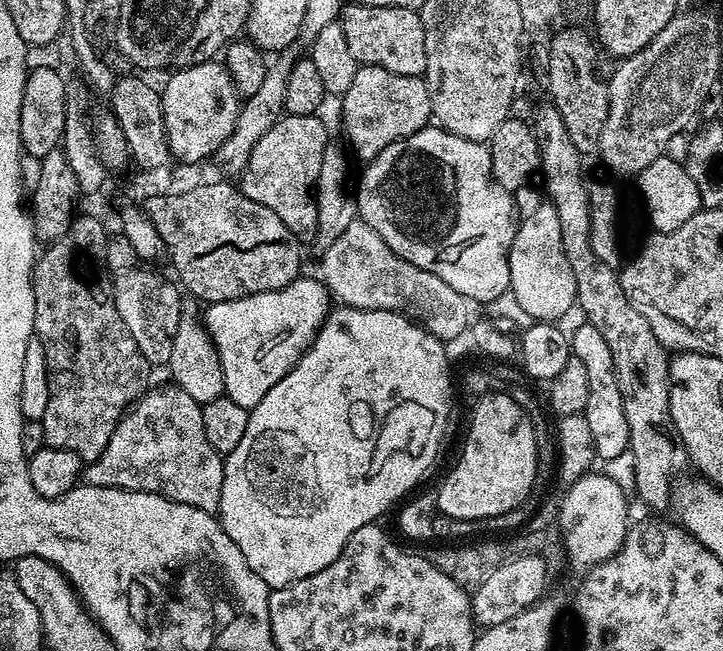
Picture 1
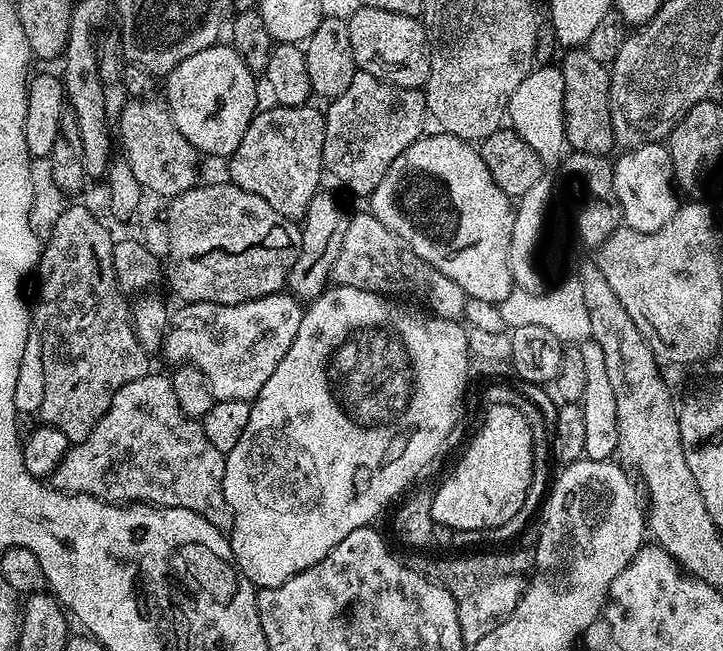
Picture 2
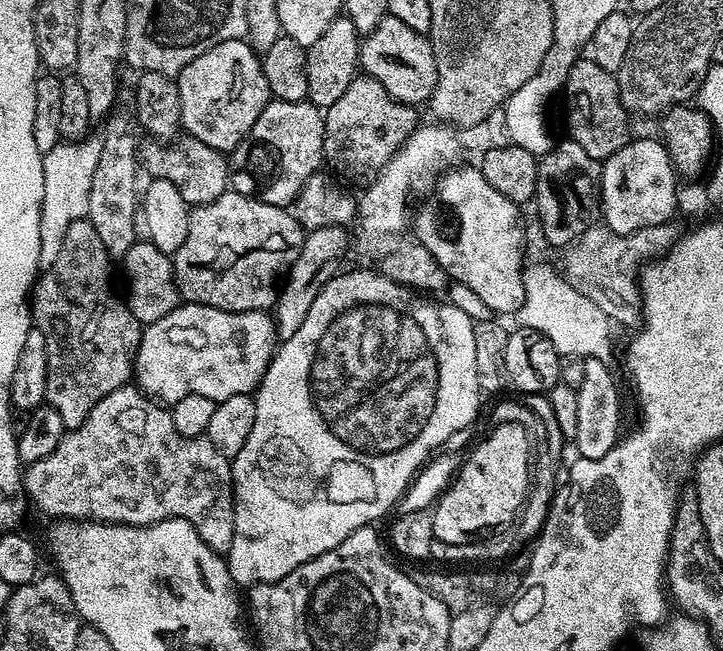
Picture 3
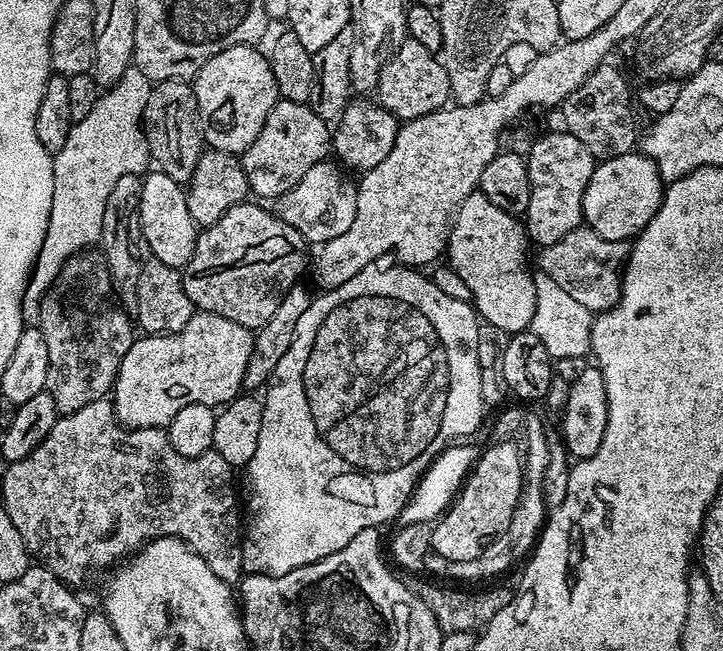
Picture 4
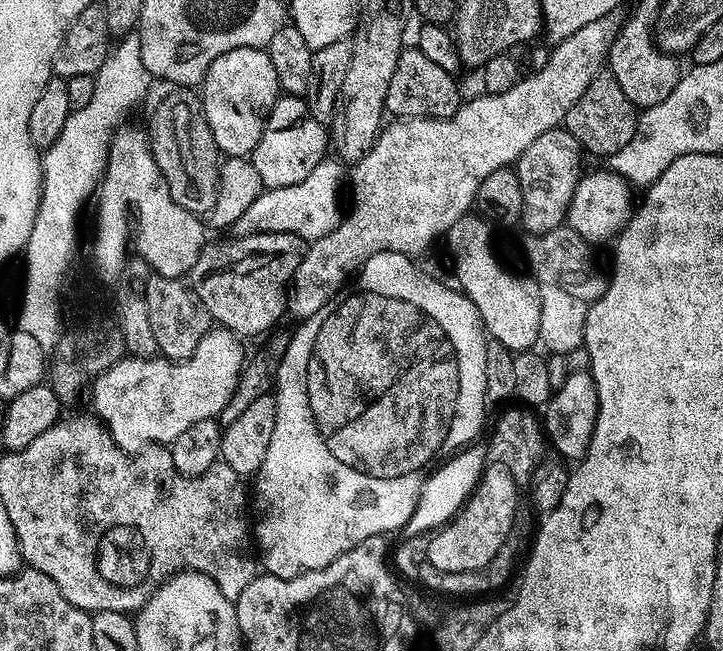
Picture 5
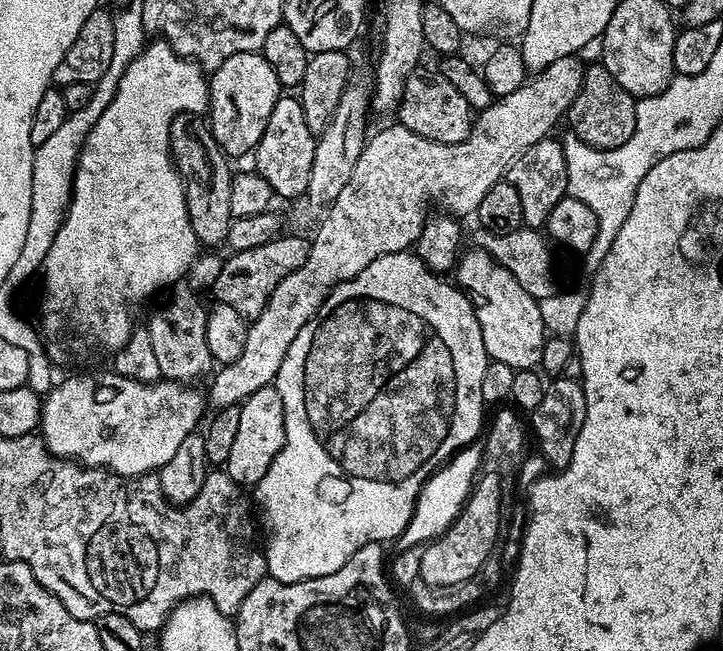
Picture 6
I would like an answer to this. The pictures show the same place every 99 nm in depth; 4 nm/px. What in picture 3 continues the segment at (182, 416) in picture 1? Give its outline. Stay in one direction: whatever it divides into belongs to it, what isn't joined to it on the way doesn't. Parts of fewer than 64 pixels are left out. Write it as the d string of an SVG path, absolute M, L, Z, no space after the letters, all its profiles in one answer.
M125 386L106 394L90 414L86 414L86 422L82 426L65 431L62 442L54 446L54 454L46 454L42 462L34 462L23 469L24 494L29 505L32 504L44 516L62 520L100 520L103 524L129 524L130 526L148 526L170 518L182 518L198 530L202 542L210 546L214 552L226 554L234 542L234 518L236 517L236 501L232 495L232 466L229 457L222 455L203 435L186 437L174 428L171 411L161 406L153 397L144 395L135 386Z

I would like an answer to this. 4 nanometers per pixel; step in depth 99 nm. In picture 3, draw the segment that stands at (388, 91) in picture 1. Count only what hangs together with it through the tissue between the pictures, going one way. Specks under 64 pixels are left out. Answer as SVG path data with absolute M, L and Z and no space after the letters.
M357 75L349 89L325 111L323 150L327 167L359 186L370 184L419 127L417 112L413 105L394 99L373 76Z

